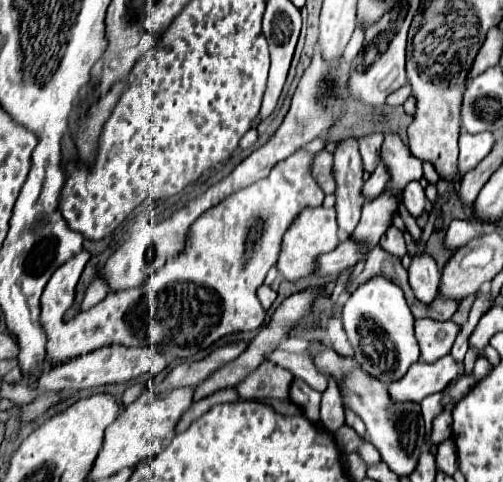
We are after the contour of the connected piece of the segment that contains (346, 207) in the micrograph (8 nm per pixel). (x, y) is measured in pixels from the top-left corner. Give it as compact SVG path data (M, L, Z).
M347 139L341 141L335 151L335 181L337 181L337 225L343 235L351 237L353 229L359 223L361 207L365 203L363 197L363 165L357 141Z

